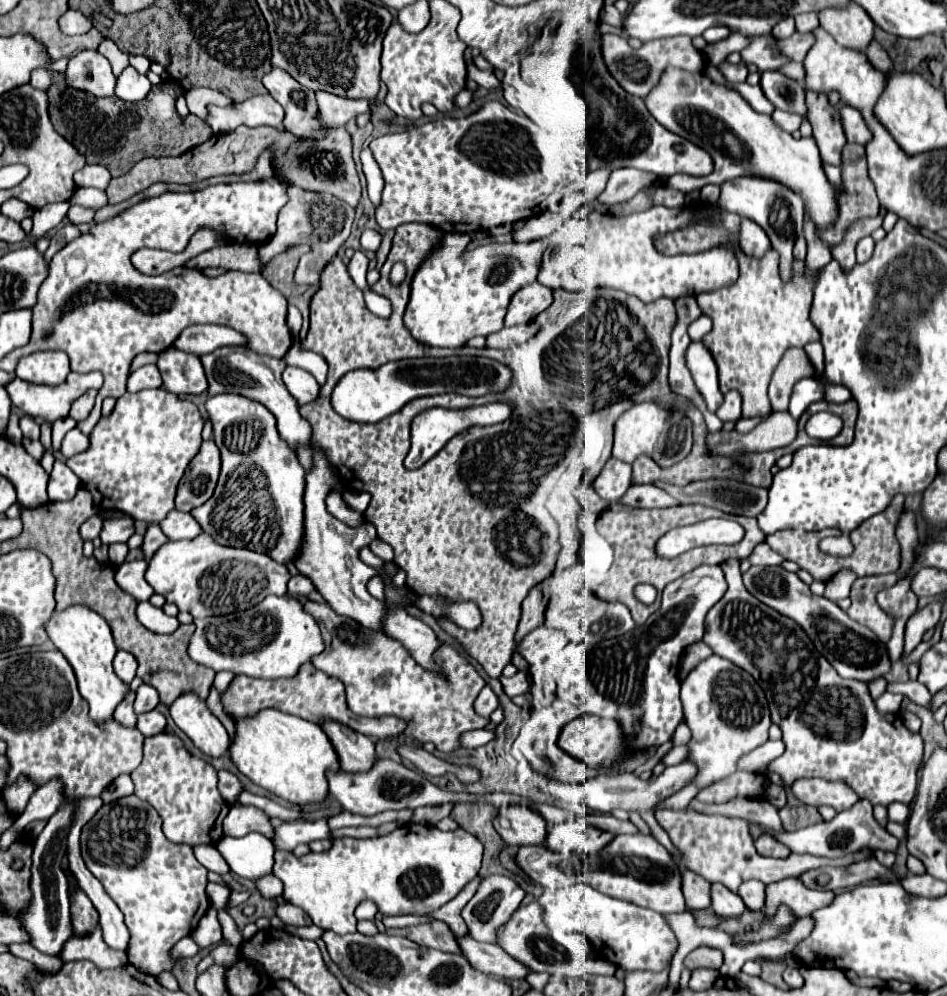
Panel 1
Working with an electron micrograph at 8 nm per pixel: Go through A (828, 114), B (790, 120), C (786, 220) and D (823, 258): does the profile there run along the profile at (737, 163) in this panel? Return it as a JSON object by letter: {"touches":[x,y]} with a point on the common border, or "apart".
{"A":{"touches":[818,148]},"B":{"touches":[780,127]},"C":{"touches":[774,182]},"D":{"touches":[811,223]}}

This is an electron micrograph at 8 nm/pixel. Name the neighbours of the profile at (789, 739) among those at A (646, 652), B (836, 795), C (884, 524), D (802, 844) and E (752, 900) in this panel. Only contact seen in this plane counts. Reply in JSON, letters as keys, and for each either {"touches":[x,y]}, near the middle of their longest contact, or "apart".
{"A":{"touches":[709,610]},"B":{"touches":[830,782]},"C":{"touches":[730,559]},"D":{"touches":[868,800]},"E":"apart"}

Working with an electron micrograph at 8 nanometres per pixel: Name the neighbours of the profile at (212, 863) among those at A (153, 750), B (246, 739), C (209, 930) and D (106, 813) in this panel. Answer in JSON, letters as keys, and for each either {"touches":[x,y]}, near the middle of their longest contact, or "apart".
{"A":{"touches":[205,844]},"B":"apart","C":"apart","D":{"touches":[199,861]}}

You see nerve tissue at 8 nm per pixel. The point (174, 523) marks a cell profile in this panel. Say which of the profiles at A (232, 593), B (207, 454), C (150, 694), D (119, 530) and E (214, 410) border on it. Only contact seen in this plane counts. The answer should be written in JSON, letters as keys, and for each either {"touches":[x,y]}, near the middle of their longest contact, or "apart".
{"A":{"touches":[185,538]},"B":{"touches":[181,510]},"C":"apart","D":"apart","E":{"touches":[196,521]}}

